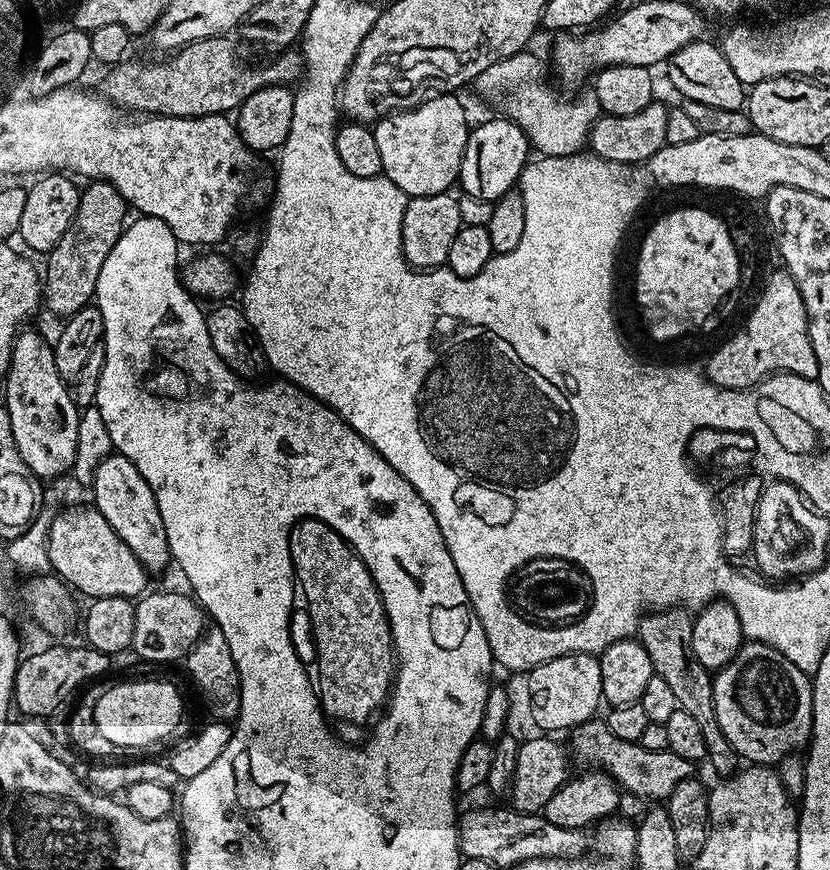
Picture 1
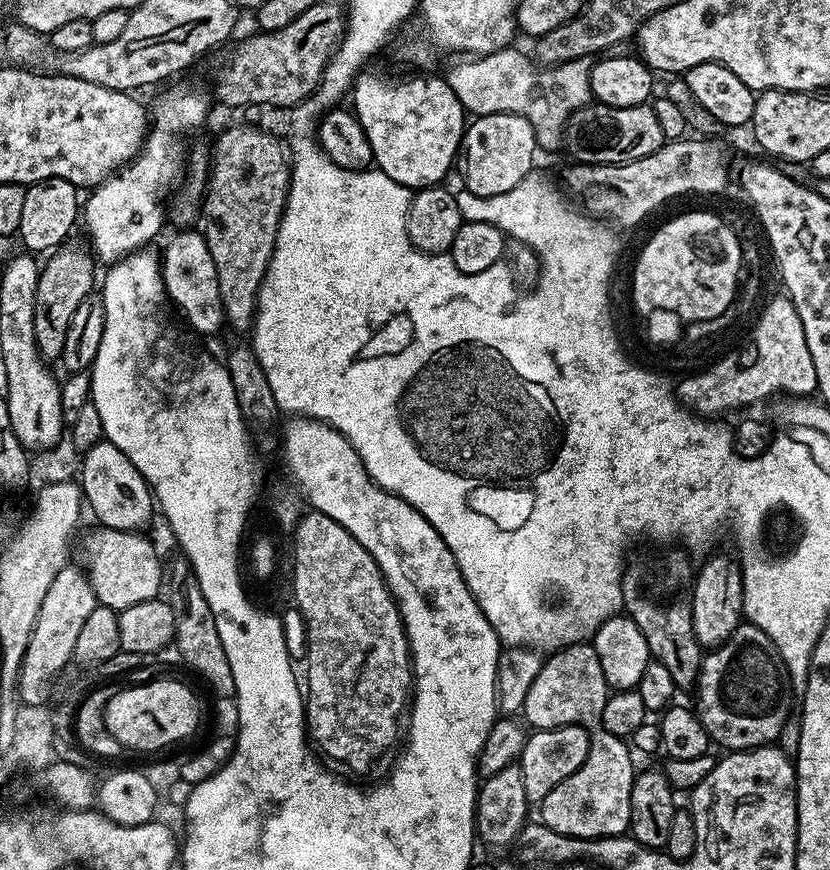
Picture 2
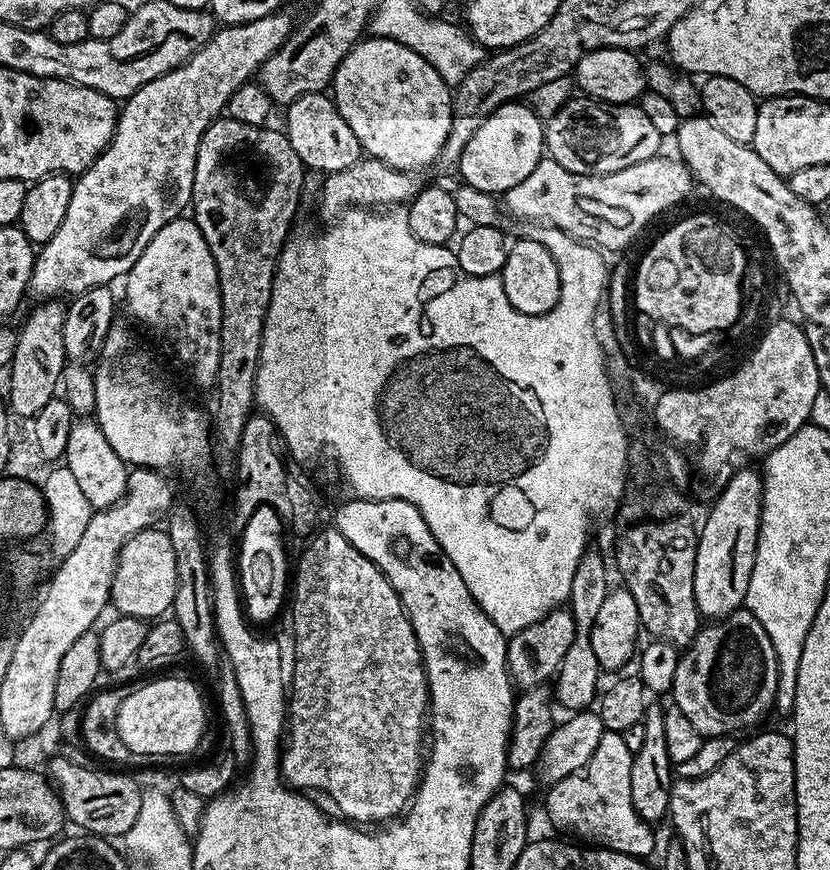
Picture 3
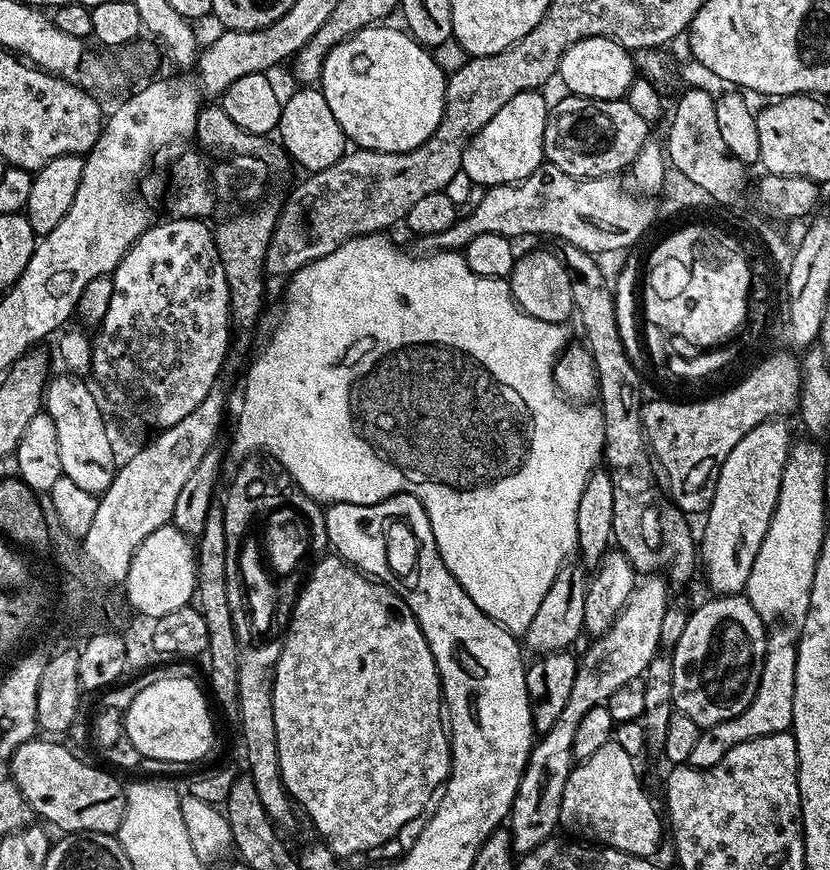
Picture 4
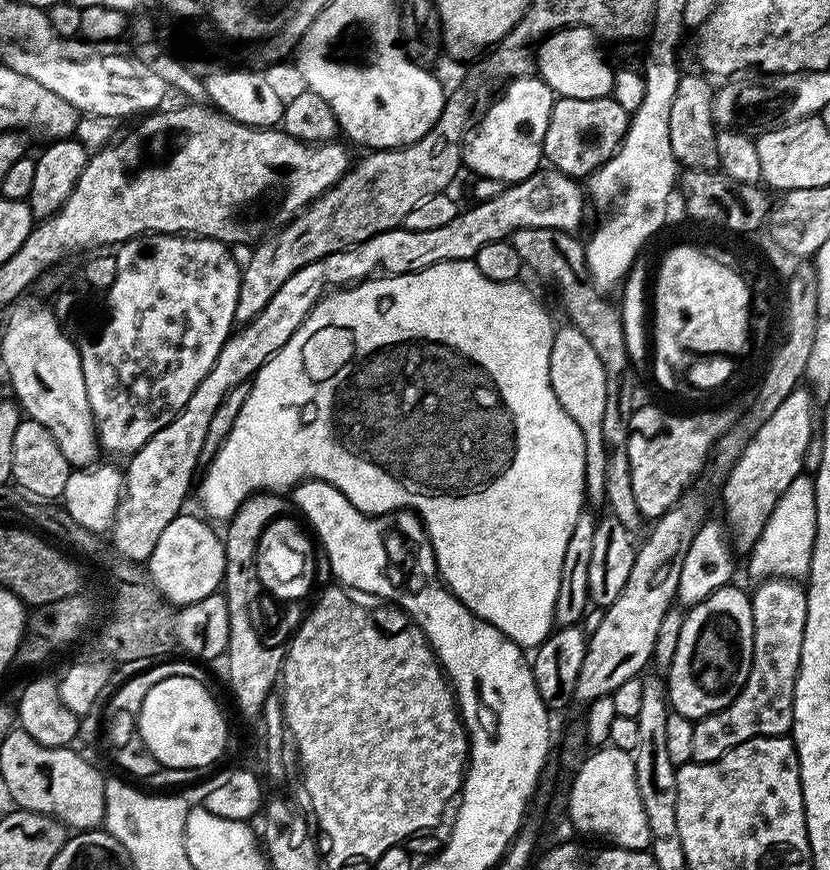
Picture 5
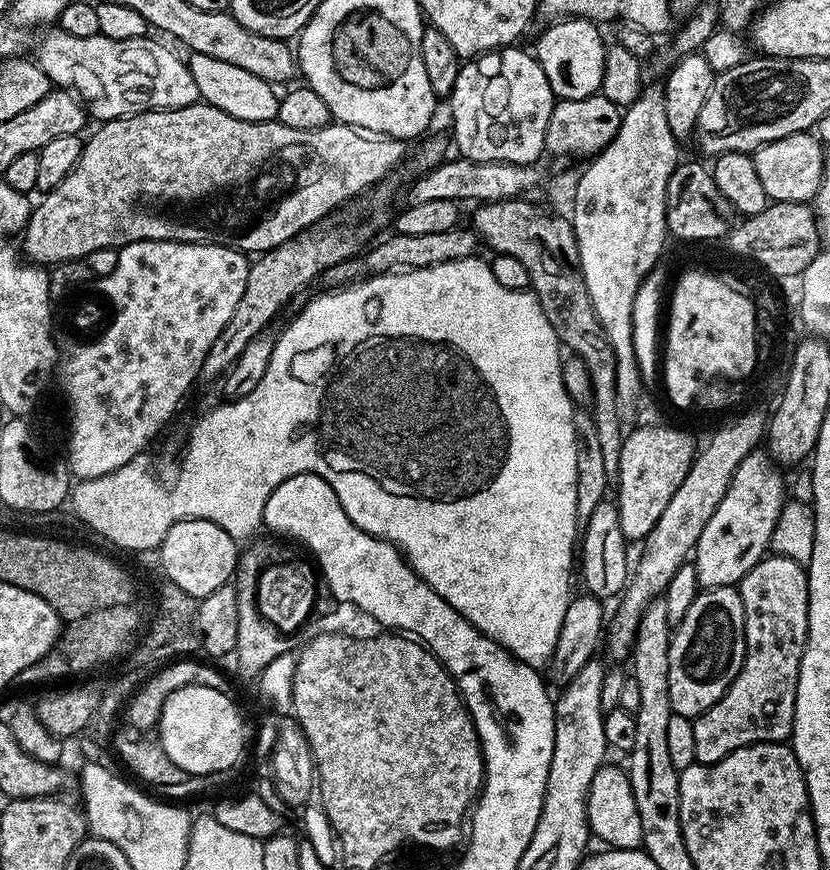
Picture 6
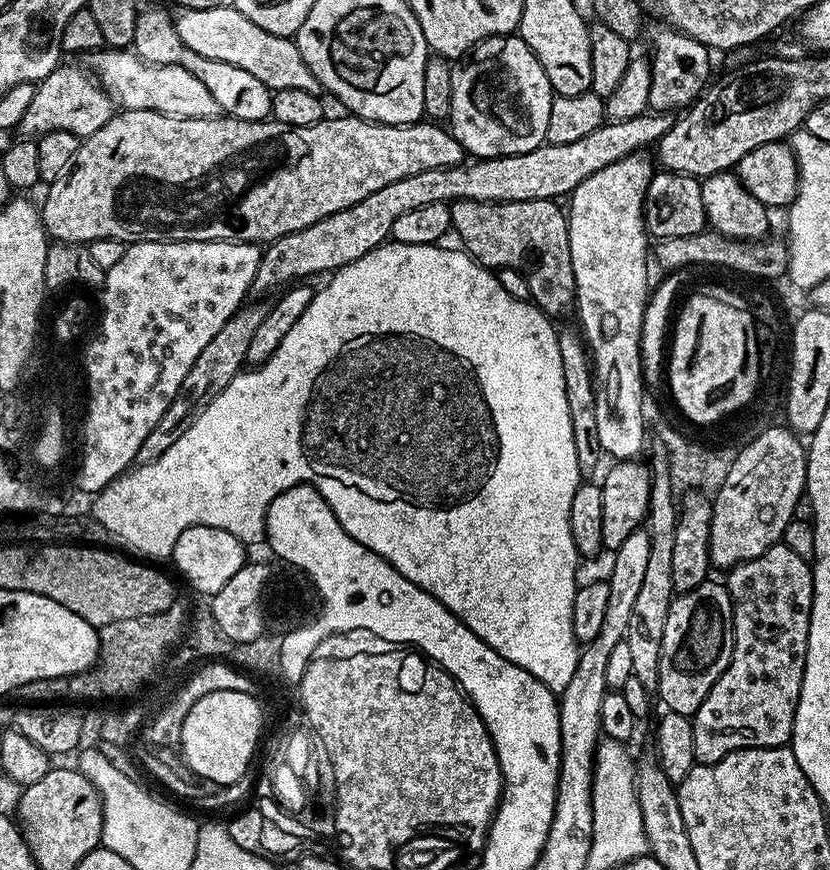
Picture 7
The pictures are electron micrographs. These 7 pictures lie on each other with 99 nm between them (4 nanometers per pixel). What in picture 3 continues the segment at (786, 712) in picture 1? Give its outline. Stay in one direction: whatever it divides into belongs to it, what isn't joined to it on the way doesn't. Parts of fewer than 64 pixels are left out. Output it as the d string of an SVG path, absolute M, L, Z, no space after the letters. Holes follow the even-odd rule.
M747 610L731 612L723 620L708 622L701 627L692 639L691 644L683 649L678 670L674 674L671 703L686 718L690 718L691 724L706 738L709 736L732 736L743 728L755 729L764 715L771 713L775 705L775 692L781 687L780 669L782 664L776 659L776 646L770 642L770 634L754 618L754 614Z

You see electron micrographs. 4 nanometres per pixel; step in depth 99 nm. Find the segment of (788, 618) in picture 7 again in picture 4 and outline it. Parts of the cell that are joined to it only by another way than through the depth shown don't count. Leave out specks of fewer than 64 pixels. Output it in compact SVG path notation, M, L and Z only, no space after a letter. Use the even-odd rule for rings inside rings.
M776 626L769 631L766 642L766 658L762 668L762 678L758 684L758 694L754 694L754 702L738 714L738 718L730 718L726 722L718 722L714 726L703 729L698 743L687 762L689 768L713 768L742 742L750 742L754 738L762 738L766 734L778 734L791 729L794 718L794 674L796 673L796 646L798 636L791 627Z

